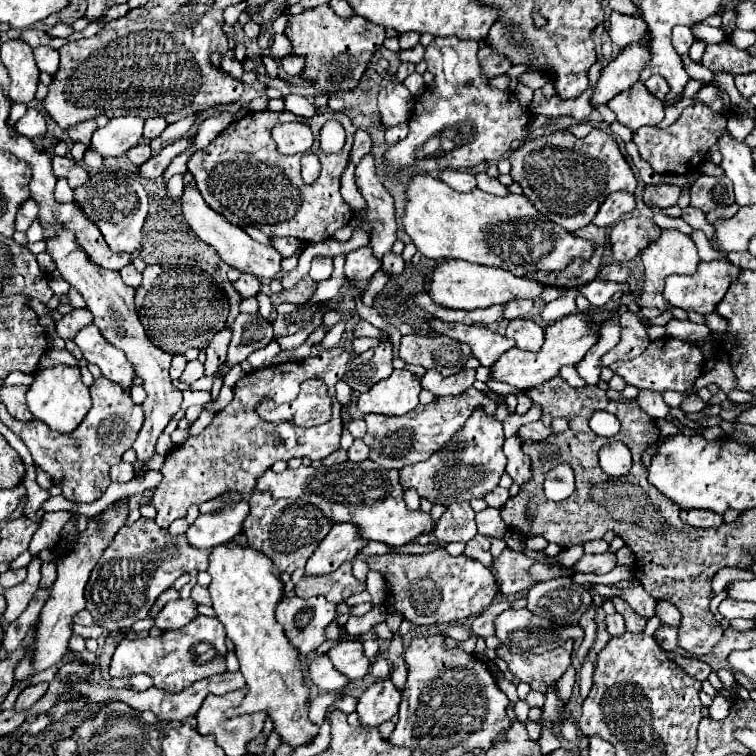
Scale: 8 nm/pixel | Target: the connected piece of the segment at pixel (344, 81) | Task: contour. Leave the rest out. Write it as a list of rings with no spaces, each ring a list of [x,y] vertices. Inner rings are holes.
[[[318,5],[298,15],[290,15],[286,37],[292,43],[292,55],[304,59],[302,79],[314,85],[322,95],[332,95],[340,89],[354,89],[370,65],[370,59],[384,41],[384,27],[370,23],[364,17],[338,17],[330,5]]]

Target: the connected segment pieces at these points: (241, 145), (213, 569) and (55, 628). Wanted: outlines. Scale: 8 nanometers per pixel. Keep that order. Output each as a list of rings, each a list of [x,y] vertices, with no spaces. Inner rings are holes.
[[[248,113],[238,121],[232,121],[206,149],[196,151],[188,159],[188,171],[194,175],[196,187],[202,193],[210,209],[224,215],[230,223],[238,227],[256,227],[268,237],[296,237],[300,241],[324,241],[334,235],[336,229],[344,227],[352,219],[352,209],[340,195],[340,175],[348,165],[348,155],[352,149],[356,127],[346,113],[322,113],[310,119],[292,113]],[[336,119],[346,127],[346,147],[336,155],[326,155],[318,149],[318,133],[322,125]],[[300,121],[314,129],[312,153],[322,159],[320,177],[314,185],[306,185],[300,177],[302,155],[282,155],[272,139],[272,127],[278,123]]]
[[[224,543],[212,549],[208,573],[212,577],[212,583],[208,585],[212,609],[224,625],[228,639],[236,645],[240,671],[248,685],[244,701],[232,713],[238,715],[264,709],[284,743],[290,743],[292,747],[310,743],[316,737],[318,727],[308,719],[308,687],[302,681],[298,651],[288,643],[282,625],[274,619],[274,609],[282,599],[284,583],[280,581],[276,567],[272,567],[272,559],[248,545]]]
[[[118,507],[118,509],[108,509],[102,515],[100,523],[90,519],[88,529],[84,533],[80,533],[80,537],[78,537],[74,551],[68,553],[64,559],[60,557],[56,561],[58,563],[58,579],[50,591],[50,597],[48,597],[42,613],[40,613],[40,619],[36,625],[36,635],[34,635],[34,645],[26,651],[26,655],[20,659],[20,663],[14,669],[14,683],[28,681],[32,675],[60,663],[62,657],[68,653],[68,639],[72,635],[72,615],[76,615],[76,611],[82,611],[86,607],[84,587],[90,577],[90,571],[98,563],[104,549],[110,545],[116,531],[124,525],[126,515],[128,515],[126,507]]]

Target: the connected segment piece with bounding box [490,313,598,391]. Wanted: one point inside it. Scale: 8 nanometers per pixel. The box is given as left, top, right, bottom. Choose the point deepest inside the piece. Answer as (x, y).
(568, 340)

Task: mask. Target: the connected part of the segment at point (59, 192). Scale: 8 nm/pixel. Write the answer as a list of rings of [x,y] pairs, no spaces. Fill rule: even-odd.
[[[60,178],[56,181],[54,197],[56,197],[58,203],[68,203],[68,201],[74,199],[74,197],[72,197],[72,189],[70,189],[70,185],[68,185],[66,179]]]

